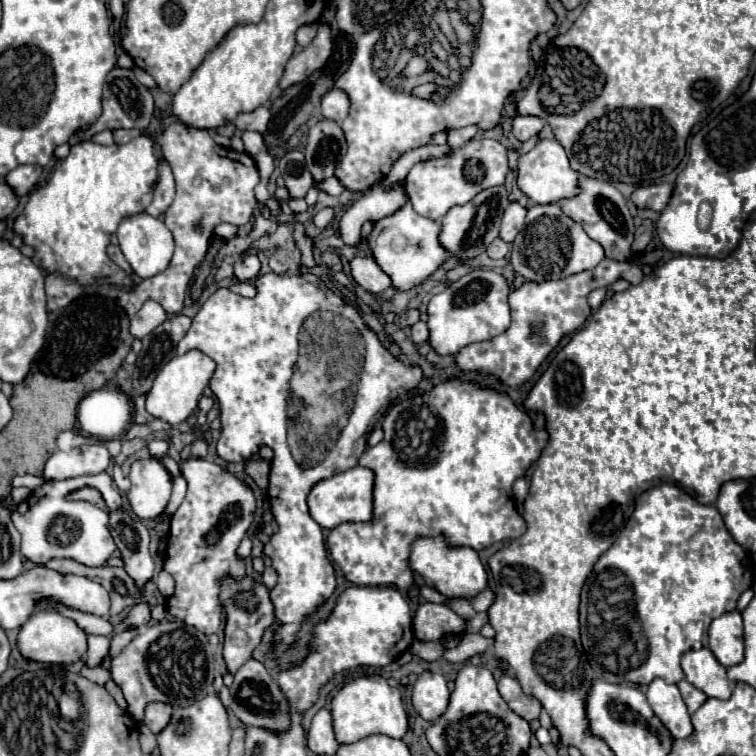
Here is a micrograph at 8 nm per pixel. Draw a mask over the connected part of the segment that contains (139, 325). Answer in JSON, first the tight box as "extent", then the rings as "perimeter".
{"extent":[131,301,167,339],"perimeter":[[[147,301],[133,317],[131,317],[131,335],[137,339],[143,339],[149,335],[155,327],[159,327],[167,319],[167,313],[163,307],[155,301]]]}

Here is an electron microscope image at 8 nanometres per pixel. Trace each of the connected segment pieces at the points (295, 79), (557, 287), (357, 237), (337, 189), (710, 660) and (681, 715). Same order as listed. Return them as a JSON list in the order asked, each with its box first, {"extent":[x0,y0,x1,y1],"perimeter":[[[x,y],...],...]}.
[{"extent":[279,23,331,89],"perimeter":[[[321,23],[319,33],[311,41],[311,45],[289,59],[279,87],[287,89],[291,85],[303,83],[313,71],[321,69],[327,63],[329,55],[331,55],[331,31],[327,25]]]},{"extent":[455,259,641,387],"perimeter":[[[603,259],[595,269],[581,271],[577,275],[559,279],[559,281],[527,281],[519,289],[513,289],[509,293],[509,307],[511,307],[511,325],[505,333],[481,341],[471,343],[465,349],[461,349],[455,355],[455,365],[463,373],[479,373],[479,375],[493,375],[499,379],[499,383],[507,387],[521,387],[527,383],[537,367],[545,361],[545,357],[557,347],[563,335],[573,333],[581,329],[583,321],[589,317],[591,307],[587,303],[587,297],[591,291],[609,287],[617,279],[625,279],[631,285],[637,285],[641,279],[635,277],[635,271],[625,271],[625,265],[619,261],[607,261]]]},{"extent":[339,183,407,247],"perimeter":[[[381,183],[367,189],[361,197],[355,199],[355,203],[343,213],[339,221],[341,239],[349,247],[361,245],[361,225],[365,221],[376,222],[387,217],[389,213],[395,213],[403,203],[407,201],[405,191],[401,185],[383,187]]]},{"extent":[315,177,343,197],"perimeter":[[[329,177],[329,179],[325,179],[325,181],[317,181],[315,187],[317,187],[319,191],[327,193],[327,195],[333,195],[333,197],[337,197],[337,195],[343,191],[343,185],[339,183],[337,177]]]},{"extent":[681,647,731,699],"perimeter":[[[707,647],[699,651],[687,651],[681,657],[681,667],[685,671],[685,679],[693,687],[701,689],[707,697],[729,699],[731,687],[725,669]]]},{"extent":[647,679,693,739],"perimeter":[[[653,679],[647,689],[647,701],[673,739],[685,739],[693,733],[687,705],[681,699],[677,685],[669,685],[663,679]]]}]

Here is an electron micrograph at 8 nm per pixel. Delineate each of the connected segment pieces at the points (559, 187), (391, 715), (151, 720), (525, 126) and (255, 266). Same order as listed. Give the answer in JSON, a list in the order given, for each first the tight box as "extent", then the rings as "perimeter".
[{"extent":[517,139,581,203],"perimeter":[[[541,139],[529,153],[519,155],[519,171],[517,171],[517,185],[519,189],[533,201],[533,203],[559,203],[563,199],[571,199],[581,193],[579,185],[581,173],[569,165],[569,159],[563,147],[557,141]]]},{"extent":[331,675,409,745],"perimeter":[[[363,675],[341,687],[331,699],[331,715],[333,715],[335,739],[341,745],[357,743],[375,733],[401,739],[409,729],[407,713],[401,701],[401,691],[397,687],[391,687],[387,679],[381,675]]]},{"extent":[145,703,173,735],"perimeter":[[[151,703],[151,705],[147,705],[147,711],[145,711],[145,725],[155,735],[159,735],[167,727],[167,723],[171,719],[171,713],[173,713],[171,705],[167,705],[167,703]]]},{"extent":[511,115,545,143],"perimeter":[[[517,115],[517,117],[513,119],[511,133],[515,135],[517,141],[525,143],[527,139],[539,135],[541,129],[543,129],[543,125],[545,125],[545,123],[543,123],[543,119],[539,119],[539,117],[523,117],[523,115]]]},{"extent":[235,255,261,281],"perimeter":[[[245,255],[241,261],[235,263],[235,277],[239,281],[253,281],[259,277],[259,269],[261,261],[257,259],[257,255]]]}]

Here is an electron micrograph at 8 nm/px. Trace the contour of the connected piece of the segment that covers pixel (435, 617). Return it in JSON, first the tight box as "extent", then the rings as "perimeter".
{"extent":[413,603,465,641],"perimeter":[[[423,603],[413,617],[413,633],[419,641],[439,641],[443,635],[465,633],[465,621],[447,605]]]}

